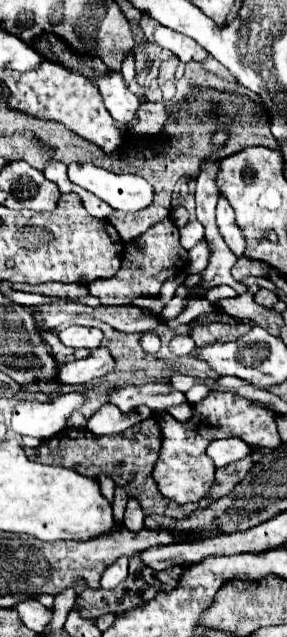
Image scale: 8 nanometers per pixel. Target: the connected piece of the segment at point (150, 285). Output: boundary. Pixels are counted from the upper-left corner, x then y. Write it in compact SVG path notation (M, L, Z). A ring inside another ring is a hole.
M164 218L164 222L158 222L158 226L152 226L142 236L138 236L138 242L142 242L140 250L128 248L126 256L122 260L122 268L118 274L110 280L96 280L88 284L88 292L96 296L104 306L138 306L144 310L150 310L158 314L162 308L154 298L158 296L164 280L172 274L182 272L186 266L186 250L180 246L178 228L170 218ZM150 296L150 298L148 298Z

